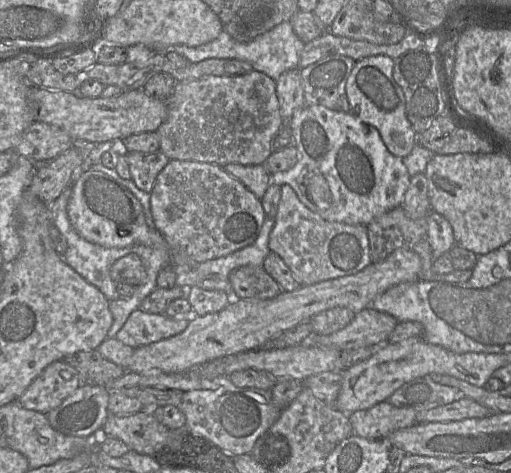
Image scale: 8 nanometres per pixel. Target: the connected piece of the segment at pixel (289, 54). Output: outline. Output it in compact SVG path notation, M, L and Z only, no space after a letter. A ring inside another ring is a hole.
M284 21L249 42L238 42L222 30L216 39L206 44L197 47L174 45L168 47L168 51L174 51L184 56L190 63L198 63L212 58L247 61L254 70L262 72L276 81L282 73L298 68L304 46L305 43L295 34L290 21Z

